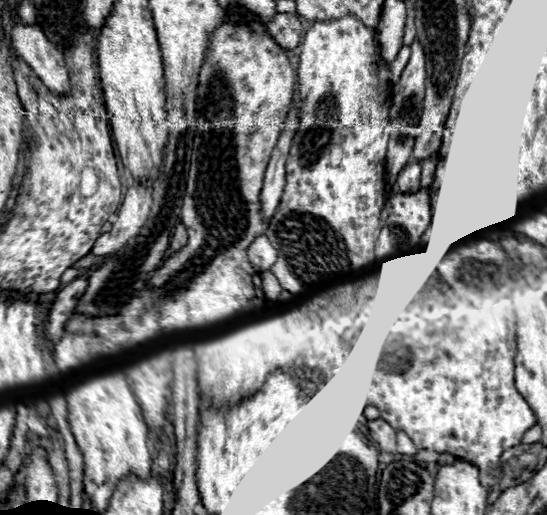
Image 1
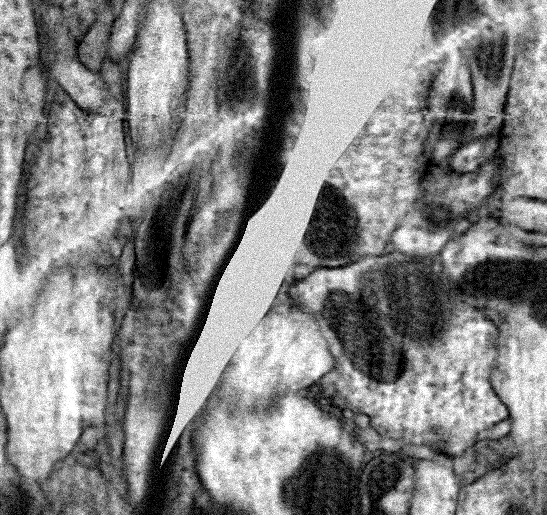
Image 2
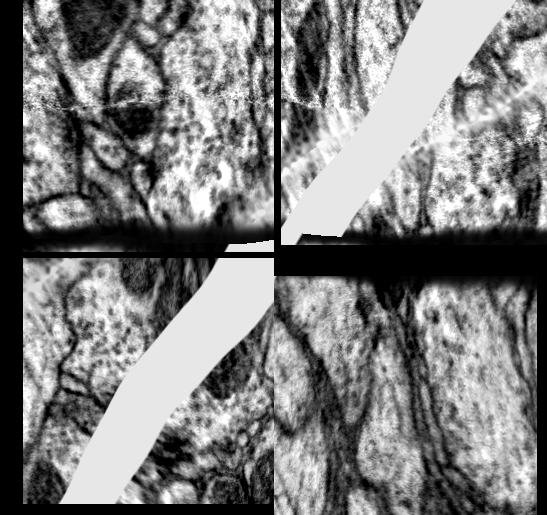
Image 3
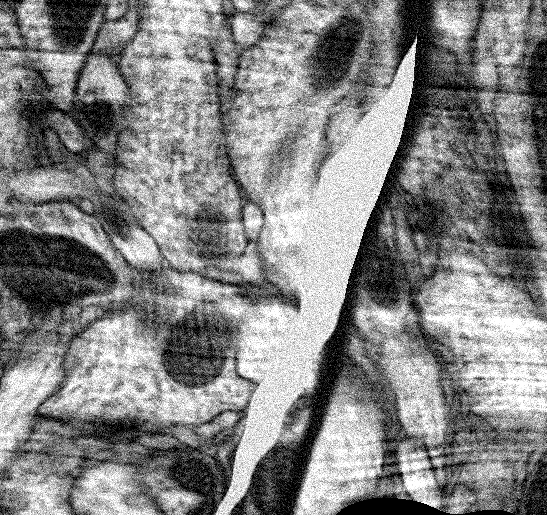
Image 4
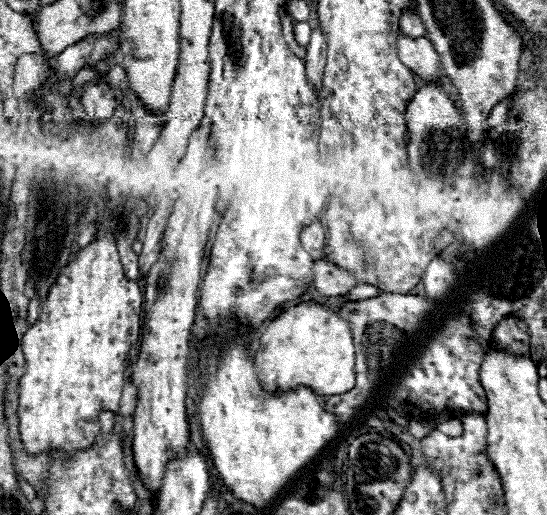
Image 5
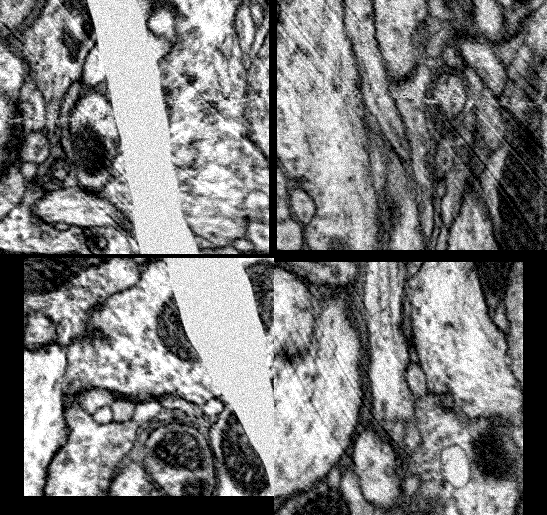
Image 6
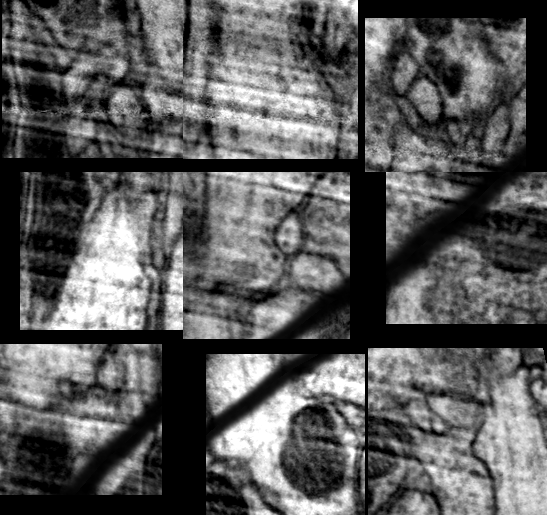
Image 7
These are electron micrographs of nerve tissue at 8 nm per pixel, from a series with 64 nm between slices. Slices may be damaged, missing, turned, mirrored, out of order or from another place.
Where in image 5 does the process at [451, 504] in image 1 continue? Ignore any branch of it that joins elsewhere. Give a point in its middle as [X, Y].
[424, 508]

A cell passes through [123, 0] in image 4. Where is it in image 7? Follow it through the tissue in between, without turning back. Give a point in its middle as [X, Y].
[405, 72]

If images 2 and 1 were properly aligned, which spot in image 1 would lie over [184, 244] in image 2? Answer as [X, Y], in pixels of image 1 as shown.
[156, 279]

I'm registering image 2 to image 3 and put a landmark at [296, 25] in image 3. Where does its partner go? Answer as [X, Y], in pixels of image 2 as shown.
[258, 41]

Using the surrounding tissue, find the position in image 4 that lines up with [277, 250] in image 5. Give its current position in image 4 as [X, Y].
[281, 227]

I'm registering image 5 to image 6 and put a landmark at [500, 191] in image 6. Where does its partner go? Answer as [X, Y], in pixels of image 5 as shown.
[70, 212]

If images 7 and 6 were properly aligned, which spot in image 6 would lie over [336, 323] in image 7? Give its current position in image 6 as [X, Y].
[179, 338]

